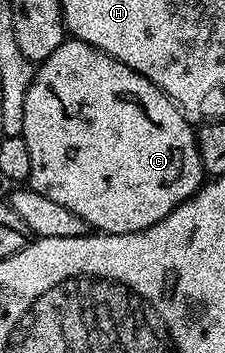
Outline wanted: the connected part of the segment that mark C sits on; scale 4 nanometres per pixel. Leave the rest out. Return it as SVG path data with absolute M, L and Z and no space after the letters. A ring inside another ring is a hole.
M70 38L52 52L43 62L37 63L34 79L24 96L24 128L20 137L24 144L28 144L28 156L32 156L32 172L28 179L29 189L40 192L40 196L48 196L48 200L56 200L56 204L64 204L68 212L76 212L85 220L87 227L104 234L131 234L140 232L144 228L152 228L172 208L176 208L184 200L188 200L204 184L204 171L200 152L198 151L198 139L195 127L190 127L190 122L182 114L178 103L172 101L170 97L162 93L156 84L149 82L140 72L128 68L120 60L116 60L110 54L105 54L100 48L96 48L87 42L81 42L79 38Z

